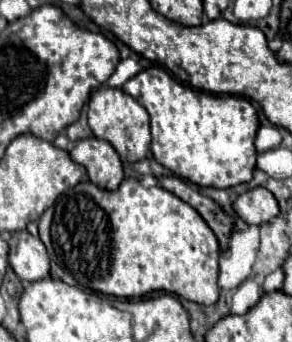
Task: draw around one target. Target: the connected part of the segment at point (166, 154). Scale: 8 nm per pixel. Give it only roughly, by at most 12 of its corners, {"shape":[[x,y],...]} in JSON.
{"shape":[[157,65],[123,91],[151,153],[201,187],[251,181],[249,99],[197,91]]}

